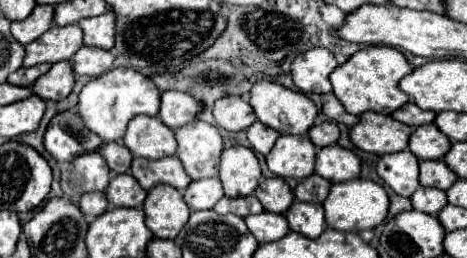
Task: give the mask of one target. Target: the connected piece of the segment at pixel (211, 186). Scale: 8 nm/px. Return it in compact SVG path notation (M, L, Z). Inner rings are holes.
M217 177L213 179L199 179L193 181L185 191L185 203L193 211L213 209L213 205L223 197L223 187Z

